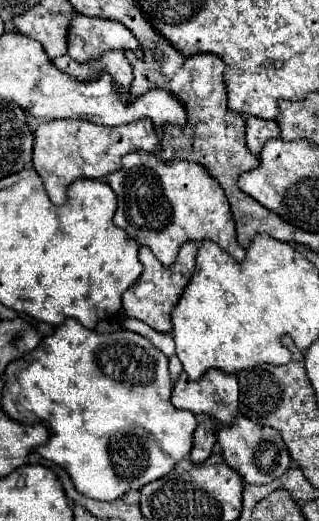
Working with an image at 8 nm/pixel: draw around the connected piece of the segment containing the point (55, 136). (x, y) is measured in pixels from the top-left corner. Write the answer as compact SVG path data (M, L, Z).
M141 118L125 126L97 126L89 120L51 120L39 124L35 130L33 166L43 178L45 190L53 204L67 200L67 188L79 178L101 180L111 172L121 170L121 158L129 152L157 152L159 136L151 120Z

